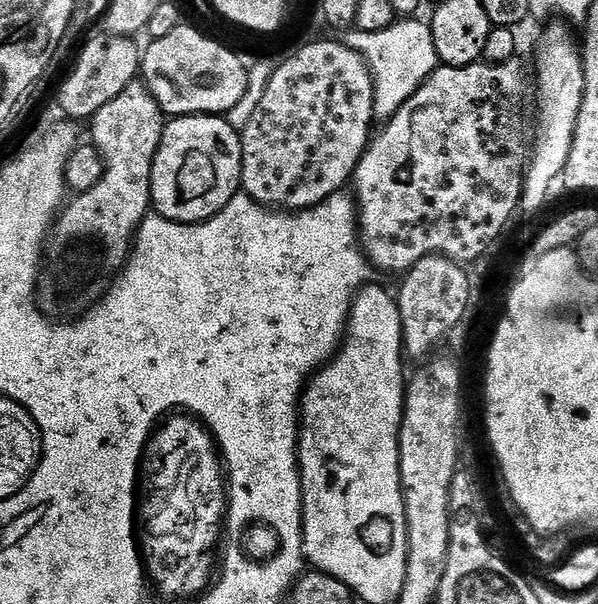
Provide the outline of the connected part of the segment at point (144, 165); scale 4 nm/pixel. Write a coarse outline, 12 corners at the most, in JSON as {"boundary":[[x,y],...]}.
{"boundary":[[143,80],[90,118],[104,160],[48,234],[38,304],[104,300],[152,205],[166,115]]}

